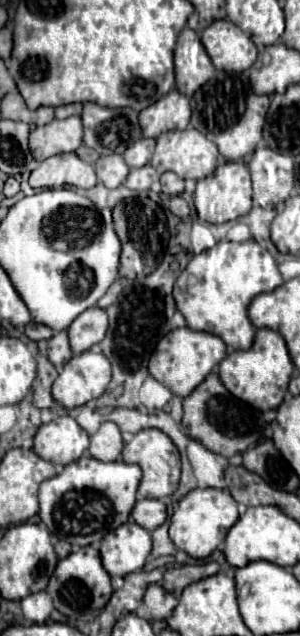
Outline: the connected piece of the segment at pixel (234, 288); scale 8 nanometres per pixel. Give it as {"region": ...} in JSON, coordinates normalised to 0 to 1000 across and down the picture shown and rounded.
{"region":[[[657,327],[650,332],[657,343],[643,346],[640,358],[770,358],[757,365],[757,374],[783,381],[737,377],[710,390],[643,403],[643,409],[583,443],[577,465],[590,475],[590,487],[617,497],[630,516],[723,525],[763,547],[817,550],[830,547],[830,541],[843,541],[850,528],[850,516],[823,500],[823,481],[837,469],[870,459],[917,456],[943,447],[943,437],[910,403],[850,381],[837,355],[823,349],[797,349],[790,343],[750,352],[703,352],[663,343]]]}

